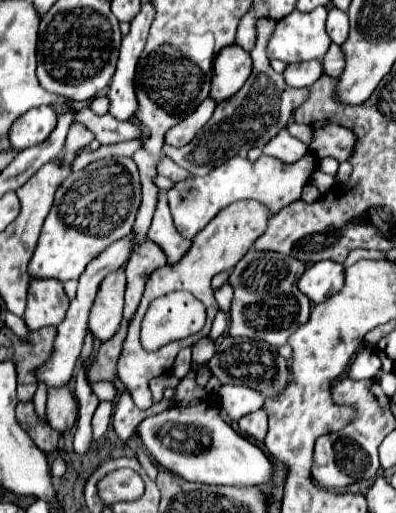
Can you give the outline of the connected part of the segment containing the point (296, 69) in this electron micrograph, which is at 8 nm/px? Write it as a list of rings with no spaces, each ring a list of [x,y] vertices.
[[[299,61],[287,65],[283,77],[291,87],[311,87],[323,75],[321,61]]]

